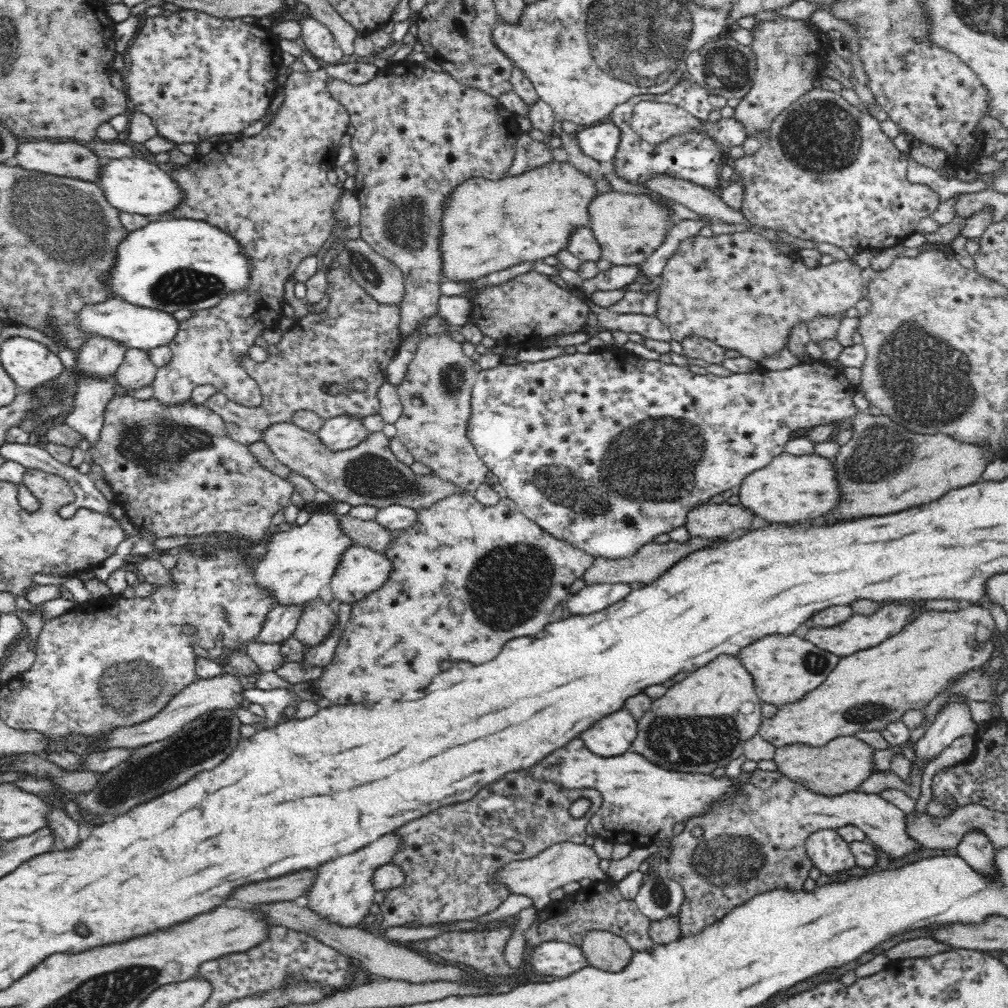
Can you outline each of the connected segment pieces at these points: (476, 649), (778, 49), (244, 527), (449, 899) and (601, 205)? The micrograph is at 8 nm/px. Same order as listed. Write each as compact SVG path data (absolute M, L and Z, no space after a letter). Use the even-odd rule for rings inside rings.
M456 493L452 496L447 496L442 500L439 500L437 503L434 503L430 508L427 509L418 509L417 510L417 523L409 529L398 529L393 531L393 543L386 549L385 555L389 557L393 564L392 576L390 576L390 580L386 582L386 586L384 588L380 588L378 592L374 592L374 594L370 594L364 598L364 600L360 600L358 602L352 603L352 616L350 621L345 624L343 628L344 636L339 640L339 646L335 651L334 658L323 668L323 674L320 678L312 682L313 688L316 688L324 694L324 698L328 698L328 700L332 700L332 702L336 702L336 705L344 704L360 704L360 702L378 702L378 700L382 700L382 698L392 698L392 700L396 700L398 698L398 694L402 696L402 692L408 692L408 690L418 690L418 688L424 688L426 684L430 684L430 681L436 676L444 666L447 666L449 663L453 661L467 660L468 662L473 662L474 664L482 664L482 662L486 662L489 660L494 660L494 658L498 657L502 648L513 639L524 637L524 636L533 636L540 632L547 624L553 623L553 610L558 604L558 602L564 603L567 601L570 595L570 587L588 571L588 569L592 566L592 563L595 561L595 556L588 554L588 552L582 550L581 548L576 548L573 544L566 542L565 540L560 540L559 538L554 538L549 532L546 532L543 528L540 528L538 524L536 524L533 520L530 520L520 509L516 507L516 503L513 500L510 500L508 497L506 499L500 499L498 504L494 506L487 507L483 504L480 504L475 497L468 493Z
M782 17L775 22L762 21L759 27L753 30L754 41L752 42L752 50L757 58L756 74L752 80L752 88L746 96L742 97L740 104L735 109L734 119L744 127L746 127L746 133L748 137L756 134L760 130L769 131L772 122L783 111L786 111L792 103L796 103L800 97L806 92L813 89L812 87L812 72L814 70L823 68L825 66L825 54L826 50L817 50L815 52L808 52L807 42L807 26L812 27L809 21L795 20L788 17Z
M121 391L107 404L100 438L97 440L95 447L89 448L86 457L93 459L95 464L102 466L102 470L106 474L106 480L115 494L114 499L118 505L124 508L125 515L128 516L130 522L134 526L138 526L139 529L145 528L154 531L160 538L166 536L196 536L210 534L210 532L229 532L229 534L240 536L244 542L253 545L255 542L263 541L266 530L272 524L272 516L280 508L288 507L291 504L290 498L292 498L292 492L295 491L293 484L288 479L283 479L281 476L264 468L246 445L232 440L226 430L225 421L222 420L220 415L216 415L214 411L206 407L206 404L195 405L188 402L175 407L168 407L168 405L161 405L154 398L138 400L131 393Z
M510 772L504 780L482 788L480 792L465 803L448 805L422 818L410 821L394 831L400 837L401 848L390 858L390 862L402 869L405 882L398 888L384 892L383 902L379 904L383 921L378 926L376 934L386 938L385 932L392 926L404 926L408 922L420 922L423 926L431 926L437 922L460 921L478 918L496 910L506 898L506 890L496 890L502 896L490 896L490 874L506 864L524 860L540 854L553 844L571 842L584 844L586 840L586 825L602 806L602 795L594 788L585 791L583 788L569 789L554 782L538 780L531 772ZM589 796L591 808L580 818L570 815L570 806L578 798ZM508 840L519 840L524 845L522 852L510 852L505 845Z
M611 191L600 193L590 203L591 230L602 249L602 258L618 266L642 264L660 248L668 232L676 226L670 208L648 193Z

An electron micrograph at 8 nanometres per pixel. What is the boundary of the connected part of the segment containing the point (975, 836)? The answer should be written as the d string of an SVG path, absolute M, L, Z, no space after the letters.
M970 831L958 845L958 857L968 862L968 866L982 876L994 876L996 874L996 862L994 862L993 844L990 839L980 831Z

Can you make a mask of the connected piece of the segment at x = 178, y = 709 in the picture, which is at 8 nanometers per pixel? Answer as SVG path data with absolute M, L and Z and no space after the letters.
M229 673L222 676L215 676L209 679L198 678L188 687L183 688L170 701L168 706L158 714L158 716L148 720L148 722L134 725L133 727L120 727L114 729L107 738L107 743L103 748L137 748L150 743L160 742L161 740L170 738L181 731L186 725L198 720L200 716L209 715L210 712L234 710L242 706L244 687L240 681L240 677Z

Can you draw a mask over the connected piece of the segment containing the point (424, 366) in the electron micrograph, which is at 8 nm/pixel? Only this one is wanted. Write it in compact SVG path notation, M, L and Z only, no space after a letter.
M426 334L416 346L406 380L396 388L403 406L402 416L395 422L397 437L412 453L415 461L430 466L442 480L453 482L470 492L489 481L486 477L488 467L474 450L467 433L471 392L477 377L478 368L474 368L474 362L462 351L462 343L456 342L448 334Z

